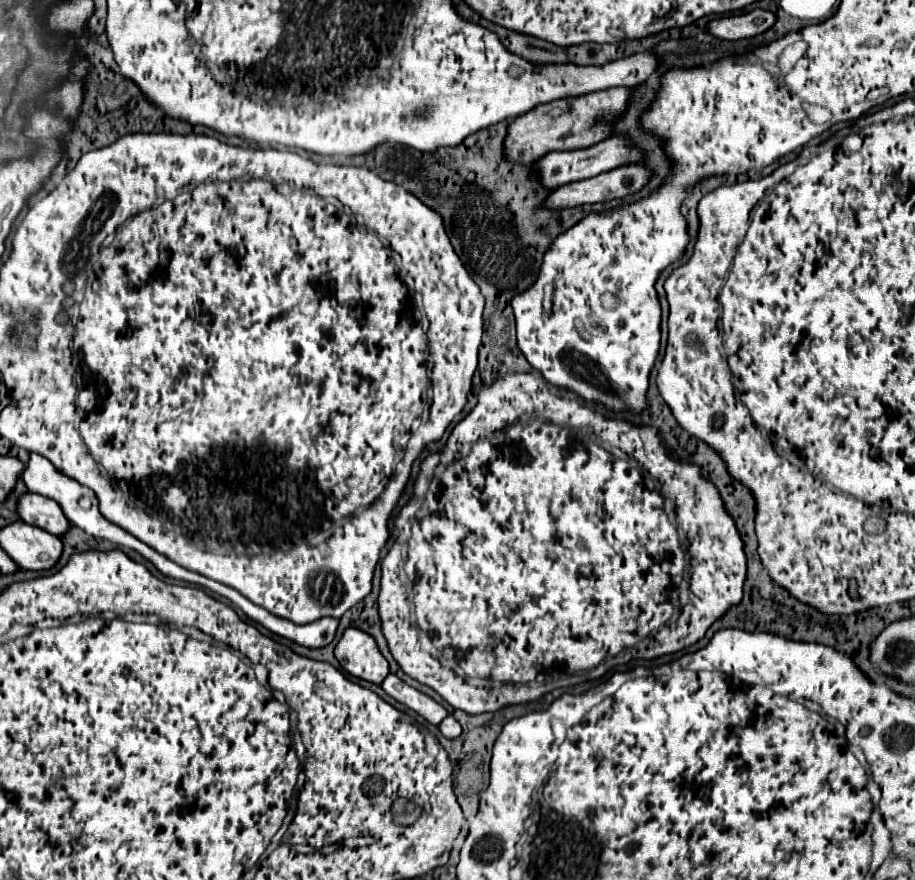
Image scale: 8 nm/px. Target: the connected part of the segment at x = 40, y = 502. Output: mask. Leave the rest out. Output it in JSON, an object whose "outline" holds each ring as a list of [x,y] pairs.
{"outline":[[[32,492],[20,498],[18,514],[26,524],[38,526],[58,538],[62,538],[70,530],[70,522],[64,516],[62,508],[54,500],[32,494]]]}

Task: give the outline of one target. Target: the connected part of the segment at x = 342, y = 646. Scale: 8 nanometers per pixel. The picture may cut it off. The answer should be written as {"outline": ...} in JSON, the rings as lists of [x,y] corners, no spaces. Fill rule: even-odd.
{"outline":[[[348,628],[336,644],[336,660],[352,676],[378,686],[388,676],[388,662],[380,654],[374,638],[356,628]]]}

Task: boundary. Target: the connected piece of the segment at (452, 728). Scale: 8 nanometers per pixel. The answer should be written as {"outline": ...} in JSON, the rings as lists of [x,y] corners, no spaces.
{"outline":[[[446,716],[438,728],[440,728],[440,732],[442,732],[446,738],[450,738],[450,740],[452,740],[452,738],[458,738],[458,736],[462,734],[462,726],[454,720],[454,716]]]}

